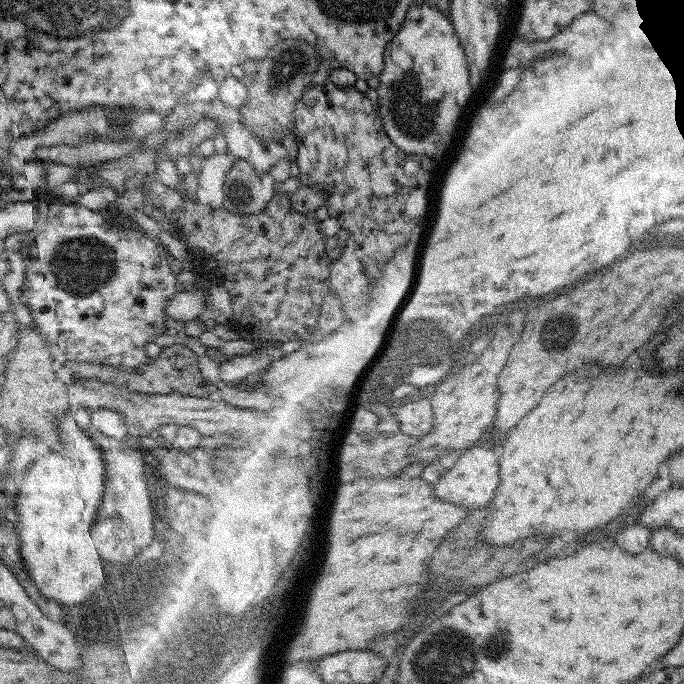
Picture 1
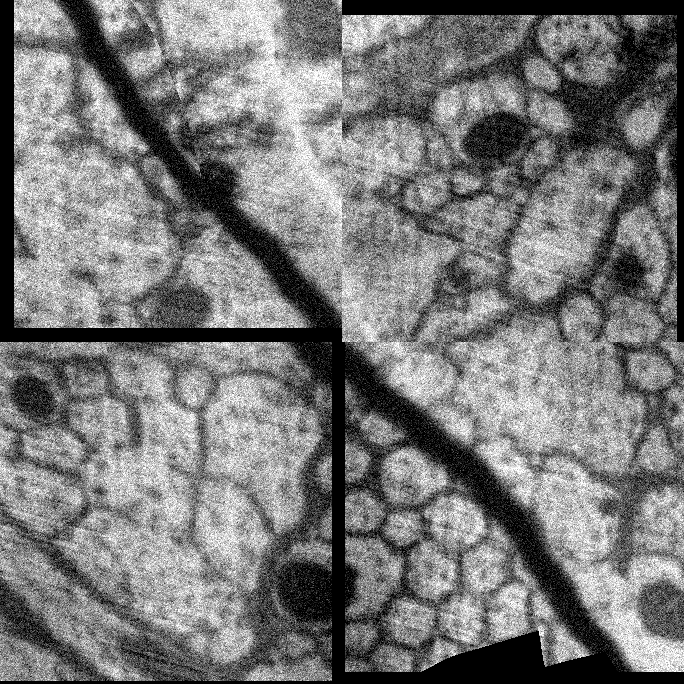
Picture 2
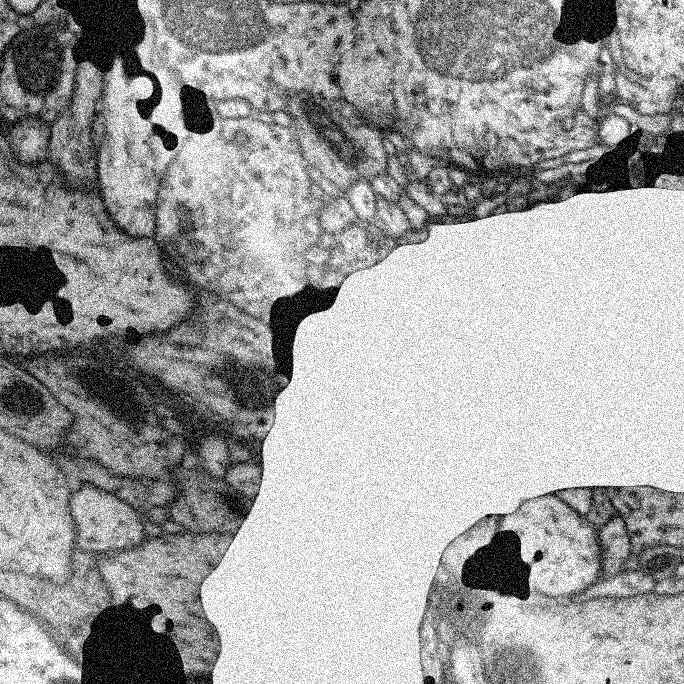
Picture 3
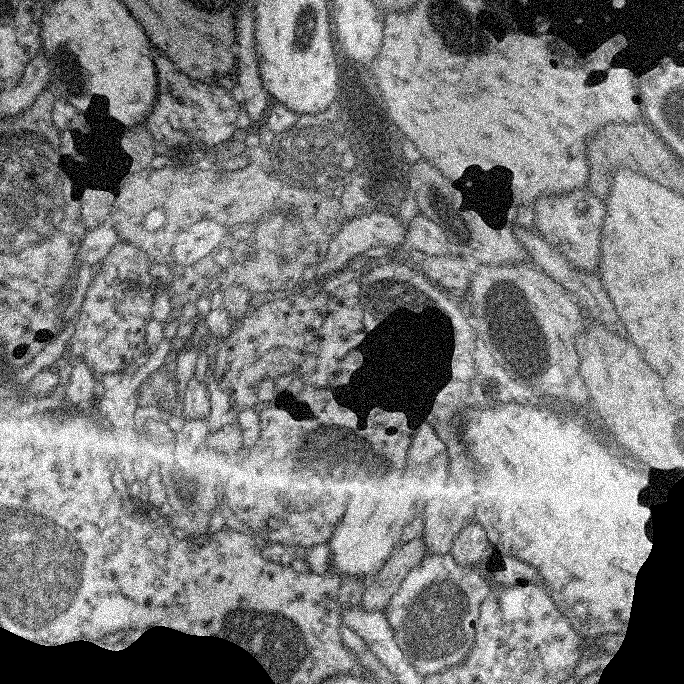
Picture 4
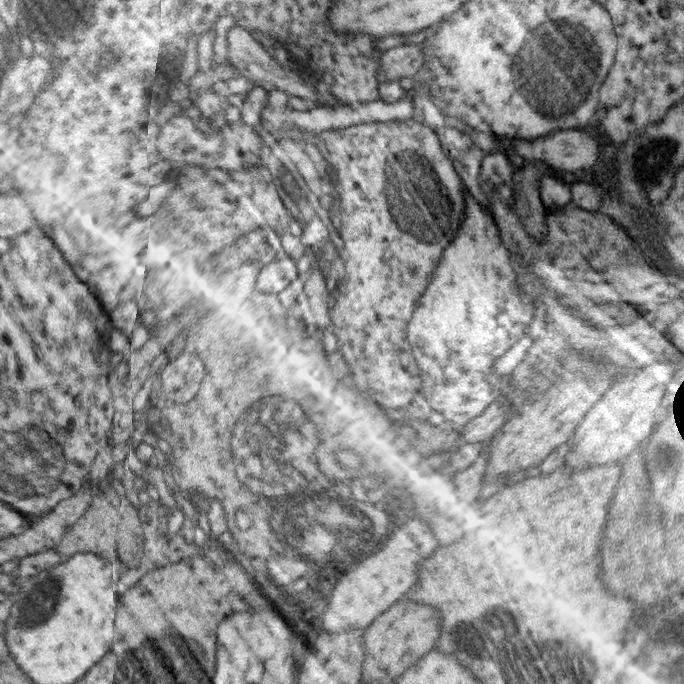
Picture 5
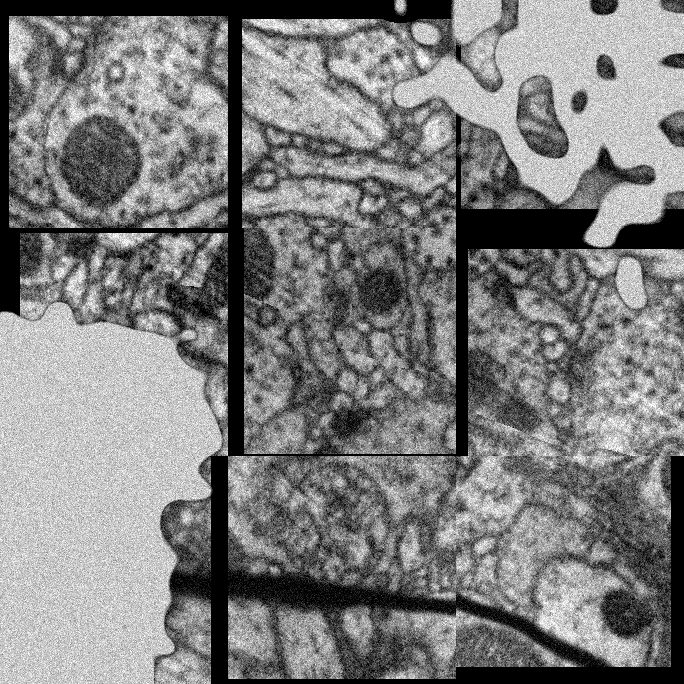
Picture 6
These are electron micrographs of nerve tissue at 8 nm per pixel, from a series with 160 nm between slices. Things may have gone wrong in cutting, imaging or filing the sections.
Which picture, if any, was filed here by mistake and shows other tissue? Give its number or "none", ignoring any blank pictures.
2

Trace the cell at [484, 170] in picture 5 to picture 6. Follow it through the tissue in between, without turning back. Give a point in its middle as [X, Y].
[165, 259]

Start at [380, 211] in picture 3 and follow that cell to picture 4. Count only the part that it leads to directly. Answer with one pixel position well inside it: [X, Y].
[196, 400]

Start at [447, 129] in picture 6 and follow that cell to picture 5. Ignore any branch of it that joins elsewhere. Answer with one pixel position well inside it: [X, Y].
[251, 59]

